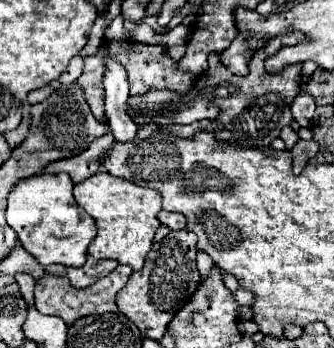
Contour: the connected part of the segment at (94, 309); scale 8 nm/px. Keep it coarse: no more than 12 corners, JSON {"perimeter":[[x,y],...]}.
{"perimeter":[[118,265],[88,289],[68,277],[36,281],[36,309],[74,325],[116,313],[132,267]]}

